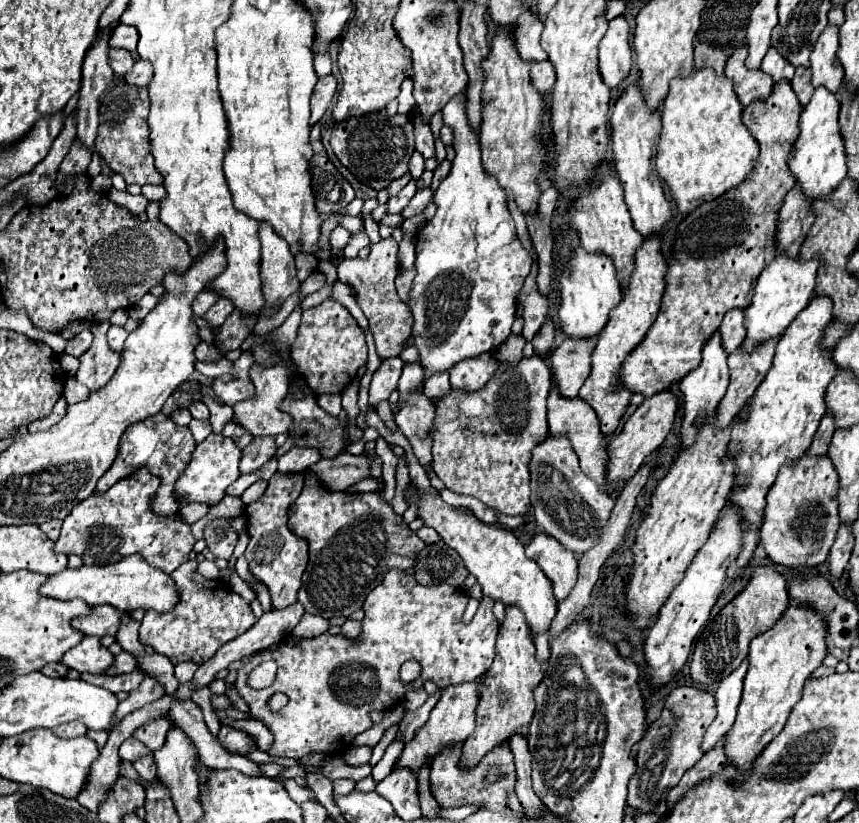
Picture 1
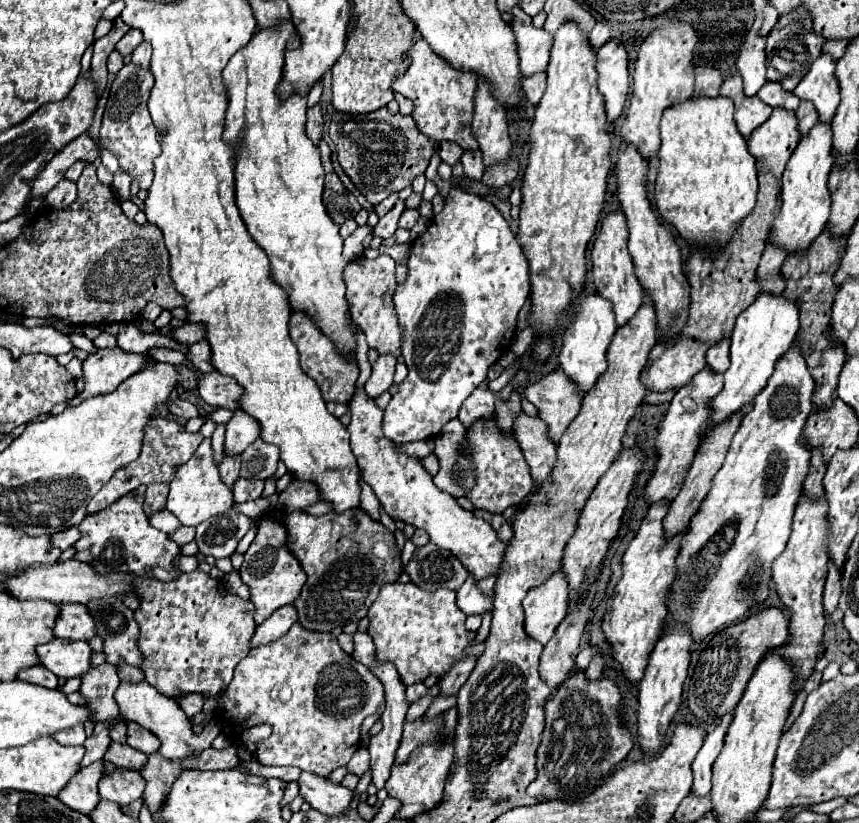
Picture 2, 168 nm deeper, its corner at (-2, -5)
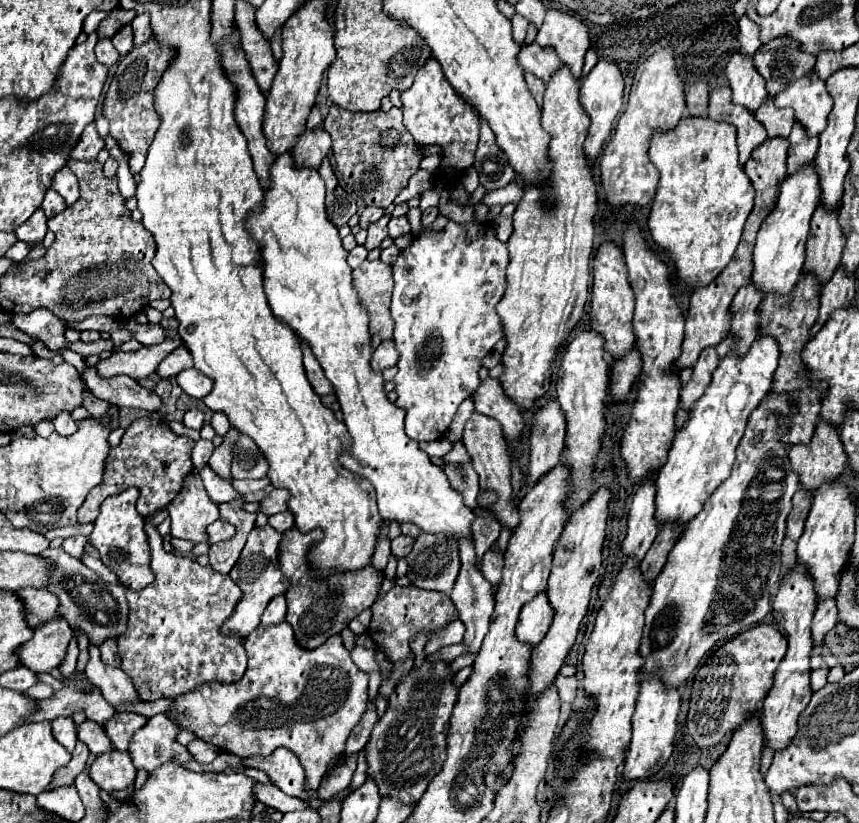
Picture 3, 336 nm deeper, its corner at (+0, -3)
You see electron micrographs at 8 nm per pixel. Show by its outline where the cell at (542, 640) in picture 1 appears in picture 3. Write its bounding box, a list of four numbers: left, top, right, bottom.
[515,592,553,646]

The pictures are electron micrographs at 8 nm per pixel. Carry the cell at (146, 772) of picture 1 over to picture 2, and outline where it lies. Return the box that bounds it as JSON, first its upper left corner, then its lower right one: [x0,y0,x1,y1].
[105,742,147,772]

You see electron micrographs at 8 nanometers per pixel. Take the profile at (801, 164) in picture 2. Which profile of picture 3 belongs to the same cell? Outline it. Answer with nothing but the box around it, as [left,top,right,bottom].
[751,164,821,296]

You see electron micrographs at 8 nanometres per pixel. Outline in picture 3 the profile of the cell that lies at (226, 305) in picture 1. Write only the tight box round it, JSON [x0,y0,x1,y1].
[125,320,165,346]

